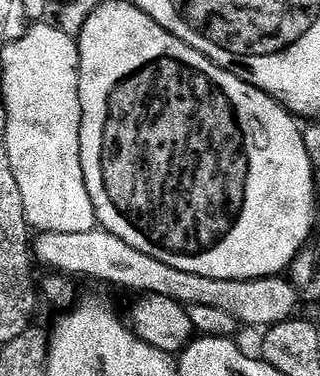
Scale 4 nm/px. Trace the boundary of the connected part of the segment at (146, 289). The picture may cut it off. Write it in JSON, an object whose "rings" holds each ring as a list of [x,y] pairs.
{"rings":[[[96,228],[89,232],[73,232],[61,234],[57,230],[48,230],[40,233],[33,242],[33,258],[36,263],[48,266],[48,271],[58,272],[64,276],[84,274],[87,278],[96,278],[99,282],[108,282],[111,286],[120,286],[123,290],[140,290],[140,295],[156,294],[169,296],[173,300],[183,303],[186,307],[195,305],[209,305],[229,313],[239,324],[247,326],[263,326],[270,328],[290,322],[296,317],[295,309],[299,306],[300,287],[283,276],[274,278],[254,278],[253,280],[213,280],[205,276],[197,276],[189,272],[181,272],[177,268],[169,268],[169,264],[161,264],[161,260],[153,260],[153,256],[145,256],[145,252],[137,252],[125,240],[121,240],[108,230]]]}

